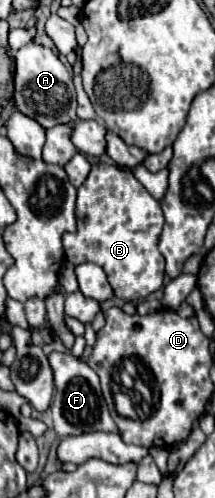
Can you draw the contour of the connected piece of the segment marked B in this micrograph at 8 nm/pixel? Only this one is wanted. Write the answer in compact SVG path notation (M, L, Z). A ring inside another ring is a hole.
M92 164L86 182L78 188L76 232L62 236L66 260L72 264L94 262L104 268L114 296L126 302L138 302L162 288L164 258L158 250L164 214L158 200L132 176L120 172L114 164Z

